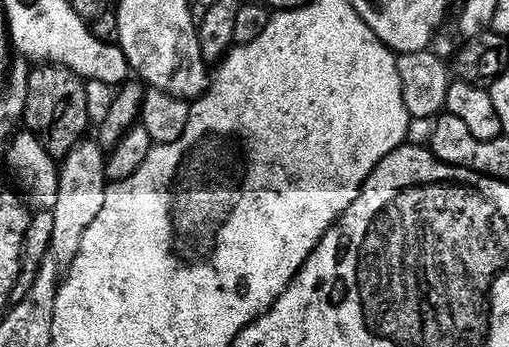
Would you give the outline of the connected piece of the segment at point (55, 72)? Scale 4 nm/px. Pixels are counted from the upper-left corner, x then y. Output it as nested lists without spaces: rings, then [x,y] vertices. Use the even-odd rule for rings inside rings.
[[[41,63],[29,74],[23,125],[54,159],[64,158],[88,134],[89,93],[85,88],[82,78],[61,65]]]

